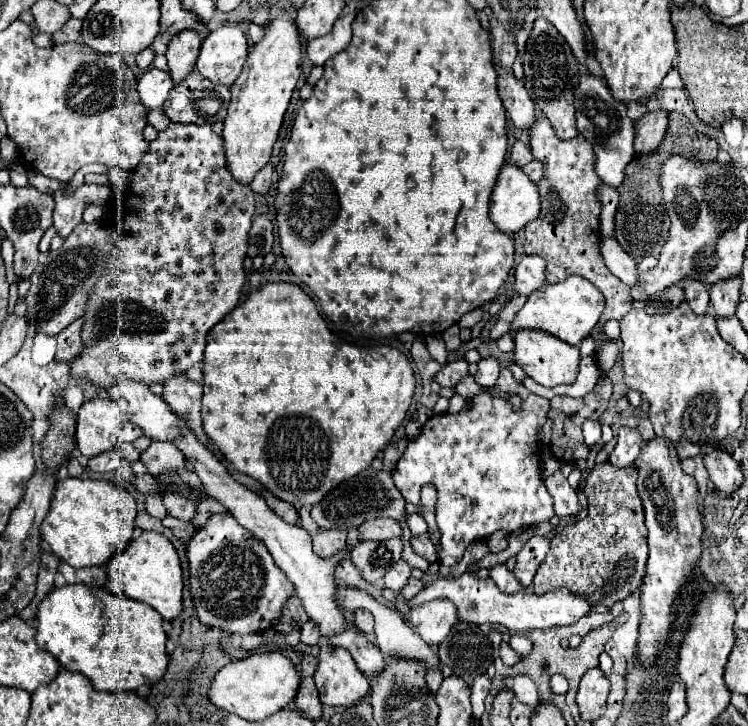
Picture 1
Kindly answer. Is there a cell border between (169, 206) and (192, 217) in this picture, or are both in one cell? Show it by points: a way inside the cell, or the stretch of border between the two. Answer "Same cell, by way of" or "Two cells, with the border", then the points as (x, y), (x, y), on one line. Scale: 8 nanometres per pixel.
Same cell, by way of (171, 198), (179, 185), (190, 208)

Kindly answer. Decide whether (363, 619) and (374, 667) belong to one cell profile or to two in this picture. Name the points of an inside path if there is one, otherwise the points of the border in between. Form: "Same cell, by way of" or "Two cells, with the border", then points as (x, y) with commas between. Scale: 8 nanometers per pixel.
Two cells, with the border (354, 612), (354, 625), (361, 632), (364, 632), (369, 637)

